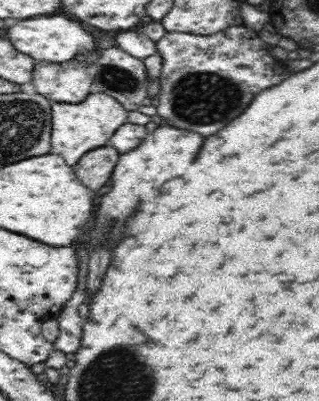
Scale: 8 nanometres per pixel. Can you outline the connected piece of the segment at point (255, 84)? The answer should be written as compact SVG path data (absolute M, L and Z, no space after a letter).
M233 26L209 36L166 32L156 46L163 58L161 89L154 100L157 118L165 125L197 131L205 137L239 117L259 91L289 77L286 60L273 57L260 33L246 26Z

